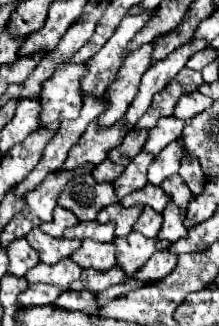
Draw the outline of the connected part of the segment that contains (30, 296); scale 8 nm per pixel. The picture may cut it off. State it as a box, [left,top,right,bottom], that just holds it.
[20,284,66,306]

